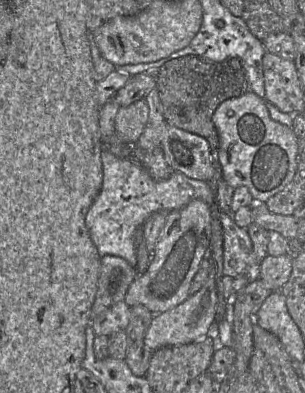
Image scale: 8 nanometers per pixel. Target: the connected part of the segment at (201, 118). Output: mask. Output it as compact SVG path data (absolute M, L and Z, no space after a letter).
M186 55L167 61L155 77L167 124L201 136L208 141L214 167L213 176L208 184L215 196L219 182L223 179L223 173L219 161L219 136L212 117L221 103L239 98L249 92L244 68L240 64L238 70L232 70L229 59L220 62L197 55Z

